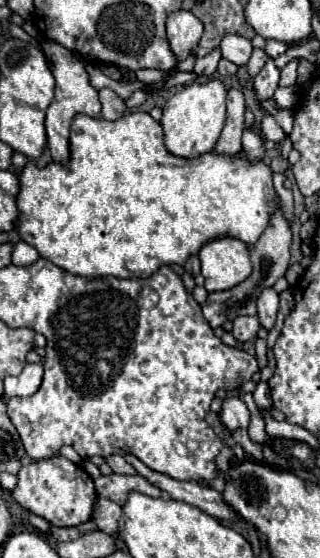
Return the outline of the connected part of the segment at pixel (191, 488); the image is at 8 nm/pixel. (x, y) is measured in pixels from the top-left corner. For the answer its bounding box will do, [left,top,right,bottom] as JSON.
[125,454,241,520]

